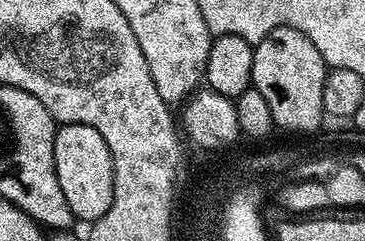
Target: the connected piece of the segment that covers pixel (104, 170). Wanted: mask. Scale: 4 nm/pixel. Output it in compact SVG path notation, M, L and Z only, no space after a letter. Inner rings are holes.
M83 123L62 124L55 135L53 154L55 175L59 175L59 187L74 218L78 222L92 223L107 215L113 198L113 160L107 143L103 143L103 135L99 135L95 127Z

